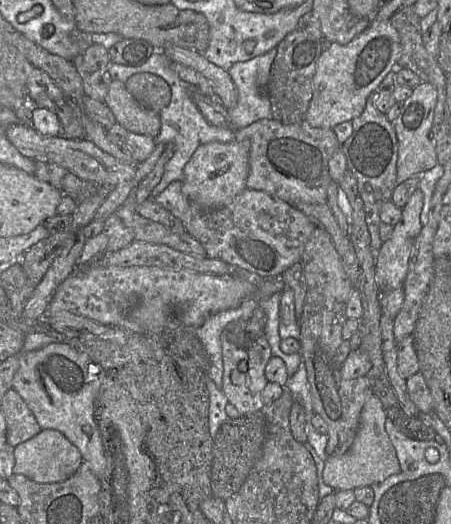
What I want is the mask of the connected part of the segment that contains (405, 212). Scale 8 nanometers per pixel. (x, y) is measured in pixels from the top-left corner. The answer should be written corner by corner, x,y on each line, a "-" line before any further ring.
420,186
402,208
402,217
391,237
376,252
375,281
380,293
403,287
414,242
423,228
420,214
423,193

